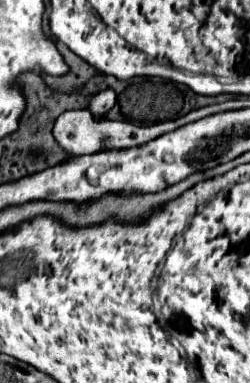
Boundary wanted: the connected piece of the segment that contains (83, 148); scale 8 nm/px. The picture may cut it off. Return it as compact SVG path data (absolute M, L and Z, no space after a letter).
M88 109L64 111L54 123L56 143L70 155L86 155L102 149L124 149L120 127L128 121L98 121Z

